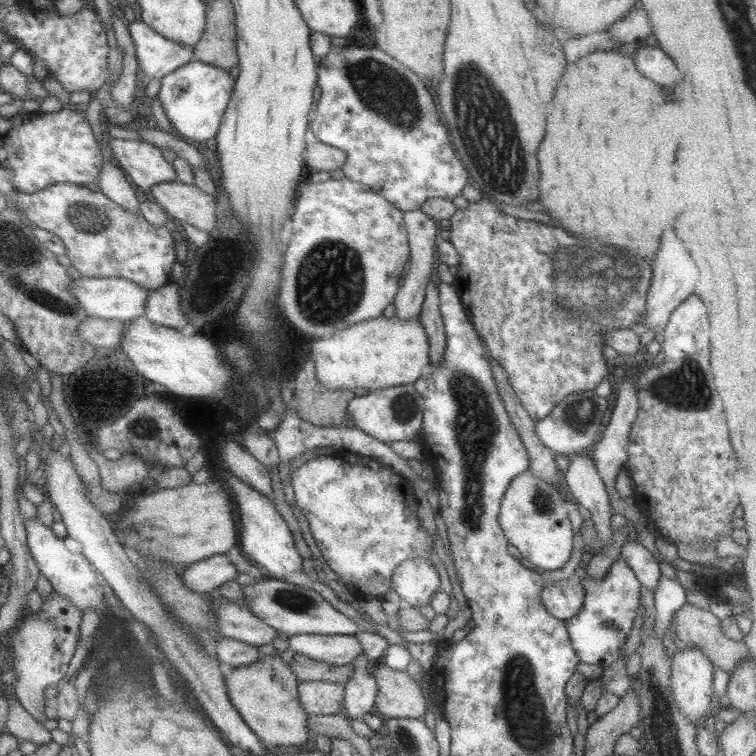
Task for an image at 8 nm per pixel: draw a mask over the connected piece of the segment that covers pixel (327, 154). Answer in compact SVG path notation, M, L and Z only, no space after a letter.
M313 139L305 150L305 160L317 172L333 172L340 175L341 166L347 163L347 153L335 146L329 146L319 139Z

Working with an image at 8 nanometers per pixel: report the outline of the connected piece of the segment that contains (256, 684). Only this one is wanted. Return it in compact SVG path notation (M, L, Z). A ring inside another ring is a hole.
M286 655L264 656L255 664L235 668L226 680L231 703L240 711L245 723L267 747L301 746L309 740L309 712L301 703L300 680Z

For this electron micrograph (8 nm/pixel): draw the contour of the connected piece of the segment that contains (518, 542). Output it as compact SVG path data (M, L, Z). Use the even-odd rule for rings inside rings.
M528 468L512 478L500 500L498 525L511 546L515 546L534 569L558 570L571 554L573 531L567 514L570 505L562 492L551 483L535 476Z

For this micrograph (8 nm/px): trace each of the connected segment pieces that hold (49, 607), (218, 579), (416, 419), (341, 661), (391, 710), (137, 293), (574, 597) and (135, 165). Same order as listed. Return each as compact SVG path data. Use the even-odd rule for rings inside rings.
M53 589L52 597L43 597L42 611L29 612L21 624L12 632L8 639L14 658L14 671L19 681L14 688L14 694L21 705L29 711L39 723L47 722L45 706L48 704L47 688L59 687L65 682L69 664L79 644L83 610L77 608L66 596L61 596Z
M215 555L189 565L184 572L184 584L197 592L212 592L239 574L226 555Z
M405 383L385 389L370 391L367 395L353 398L348 412L354 418L354 426L385 443L411 441L422 428L424 398L413 383Z
M296 634L289 637L287 642L290 651L335 666L349 665L365 654L363 644L356 635Z
M384 660L374 664L371 674L379 685L376 707L380 716L429 722L424 718L423 692L409 674L393 670Z
M81 277L72 282L72 293L77 301L89 312L90 317L107 320L132 321L145 316L149 290L125 278L91 278Z
M574 577L549 582L540 592L541 604L551 616L564 621L576 616L583 593L581 581Z
M110 138L106 145L112 149L115 161L125 170L130 181L145 192L177 178L175 168L163 158L161 147L139 139L123 138Z

